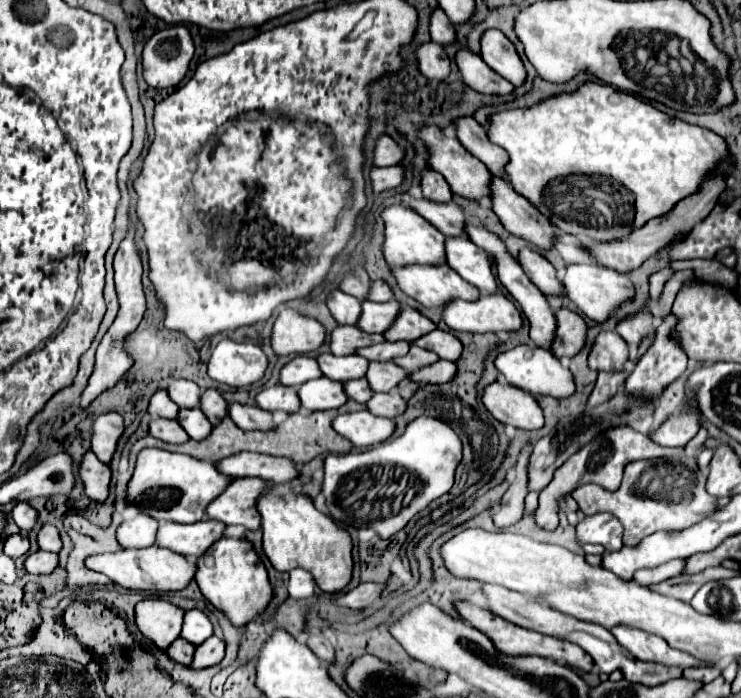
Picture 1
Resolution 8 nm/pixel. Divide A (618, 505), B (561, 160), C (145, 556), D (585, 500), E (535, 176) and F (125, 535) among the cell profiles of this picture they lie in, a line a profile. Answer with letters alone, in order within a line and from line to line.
A D
B E
C
F

